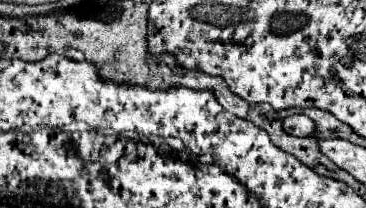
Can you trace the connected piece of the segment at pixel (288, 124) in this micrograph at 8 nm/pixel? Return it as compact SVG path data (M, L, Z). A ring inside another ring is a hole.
M295 114L283 120L283 130L297 138L311 138L315 136L315 122L303 114Z

